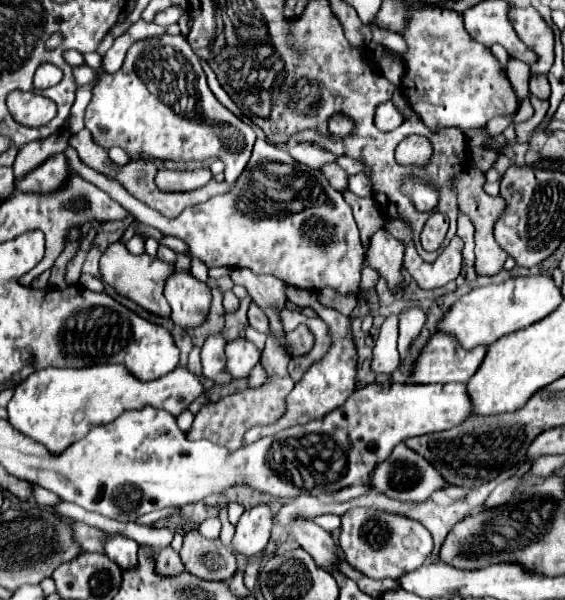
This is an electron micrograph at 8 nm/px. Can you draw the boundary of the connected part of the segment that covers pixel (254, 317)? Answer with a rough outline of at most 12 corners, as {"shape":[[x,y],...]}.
{"shape":[[255,302],[249,304],[247,318],[255,330],[267,334],[267,316]]}

